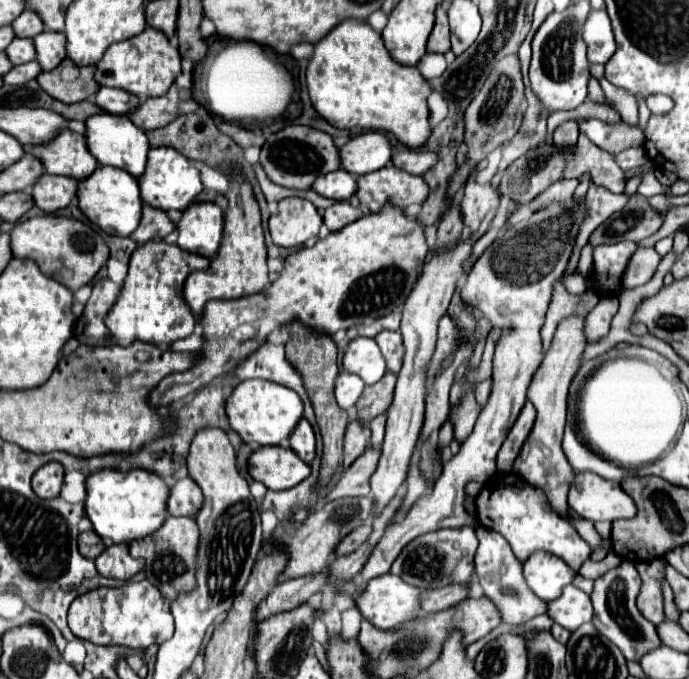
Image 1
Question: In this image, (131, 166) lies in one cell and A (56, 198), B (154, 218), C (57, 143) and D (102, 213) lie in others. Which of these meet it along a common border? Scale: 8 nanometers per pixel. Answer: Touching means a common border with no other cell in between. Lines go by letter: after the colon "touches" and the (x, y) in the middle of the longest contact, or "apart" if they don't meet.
A: apart
B: apart
C: touches (88, 150)
D: touches (119, 167)

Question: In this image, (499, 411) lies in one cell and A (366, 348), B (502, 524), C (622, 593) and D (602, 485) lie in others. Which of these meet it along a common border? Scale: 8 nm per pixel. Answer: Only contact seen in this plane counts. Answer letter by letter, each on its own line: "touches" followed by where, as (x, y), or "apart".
A: apart
B: touches (489, 477)
C: apart
D: apart

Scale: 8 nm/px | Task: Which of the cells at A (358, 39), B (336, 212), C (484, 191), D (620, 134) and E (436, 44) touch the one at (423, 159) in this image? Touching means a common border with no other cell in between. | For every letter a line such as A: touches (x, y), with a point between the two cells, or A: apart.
A: touches (411, 148)
B: apart
C: apart
D: apart
E: apart

